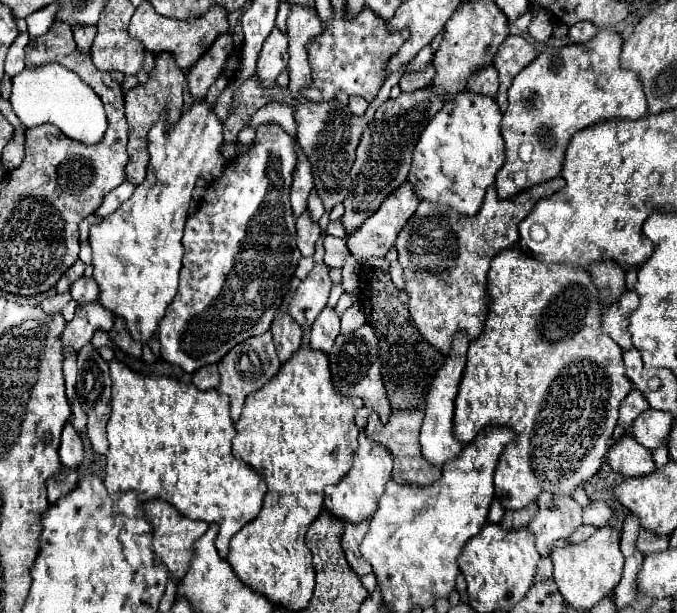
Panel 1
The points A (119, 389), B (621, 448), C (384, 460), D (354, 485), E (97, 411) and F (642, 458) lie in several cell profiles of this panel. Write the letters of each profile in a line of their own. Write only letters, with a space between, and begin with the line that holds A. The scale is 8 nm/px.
A
B F
C D
E

